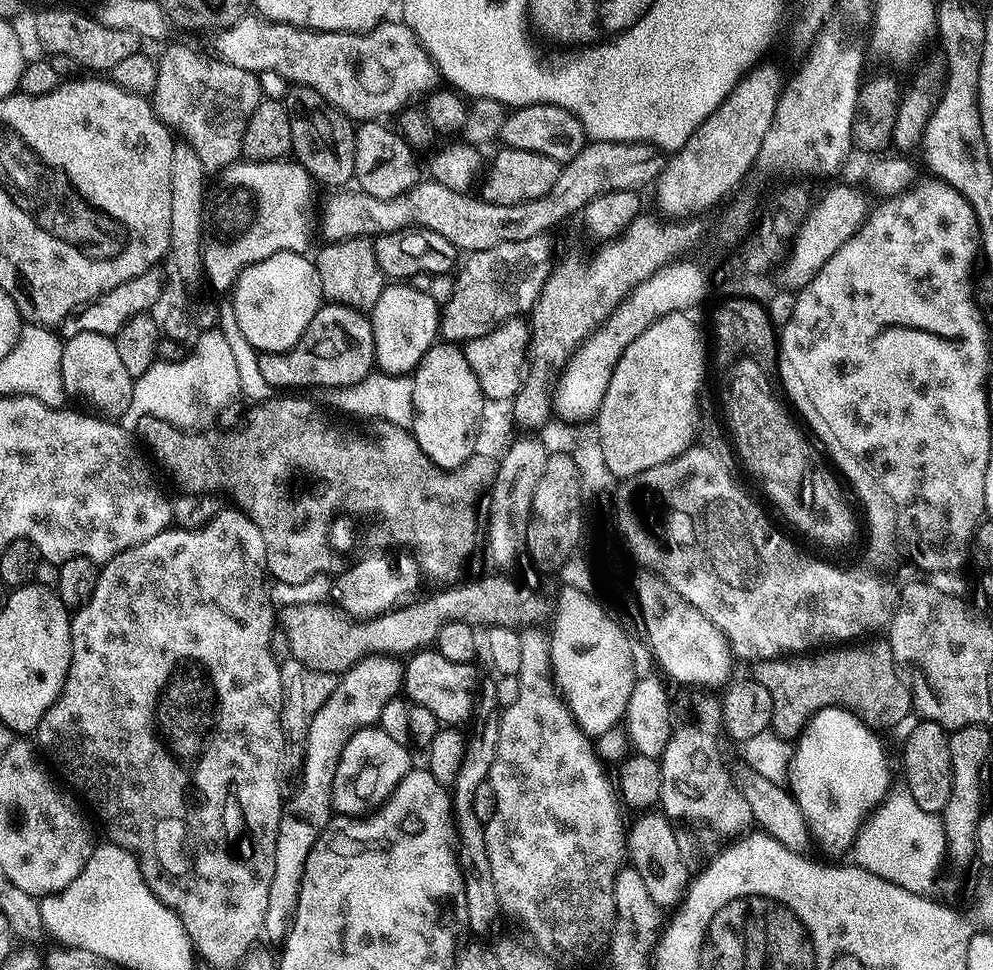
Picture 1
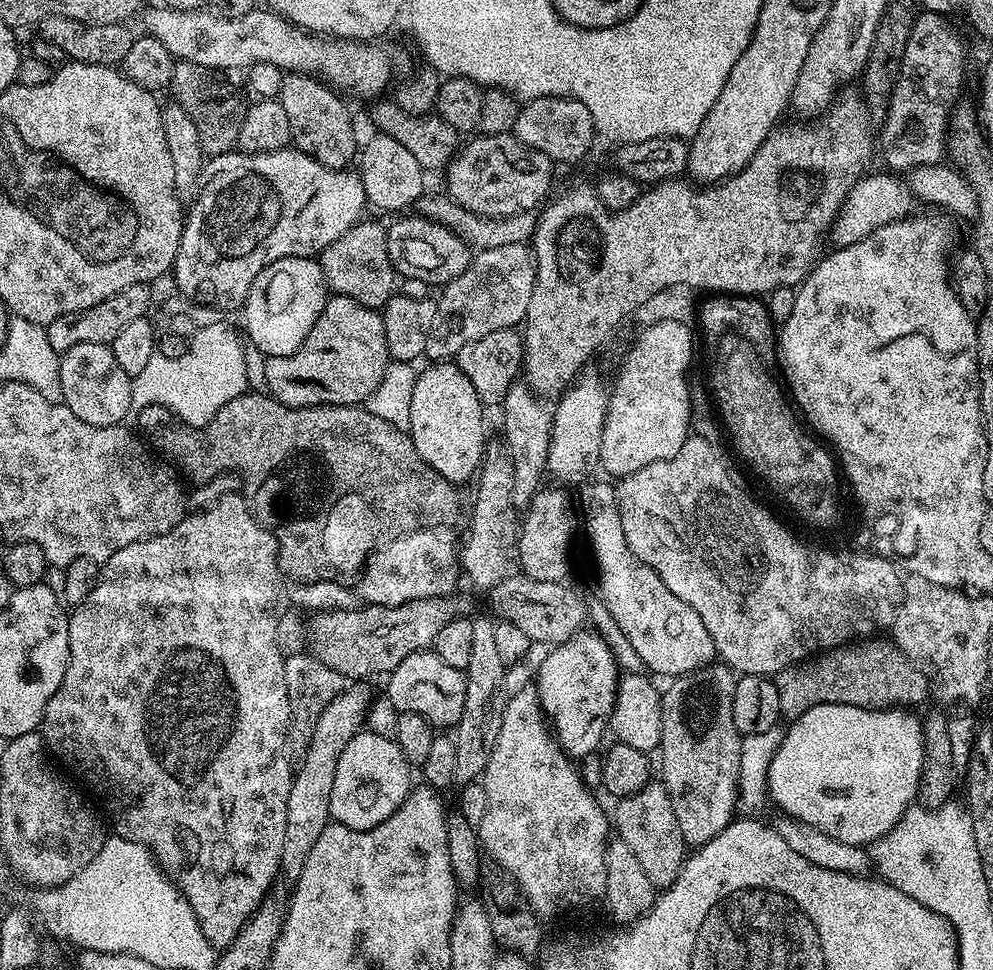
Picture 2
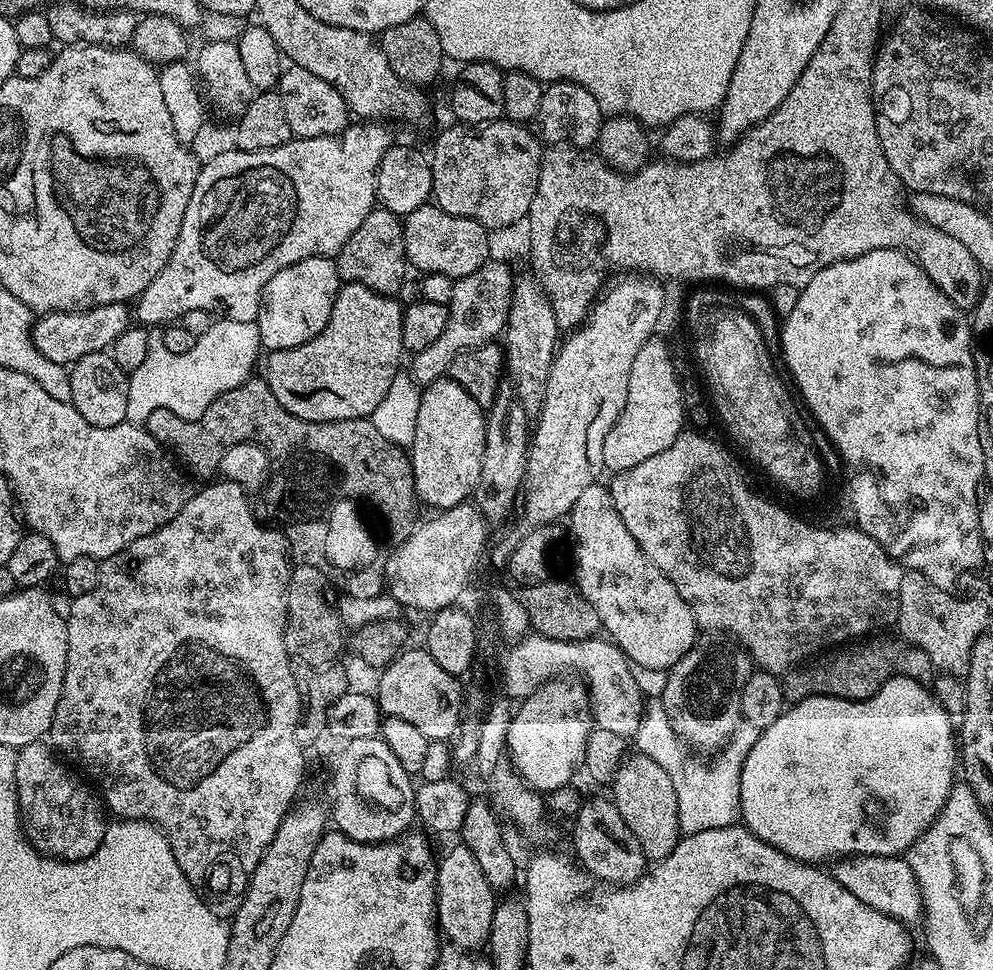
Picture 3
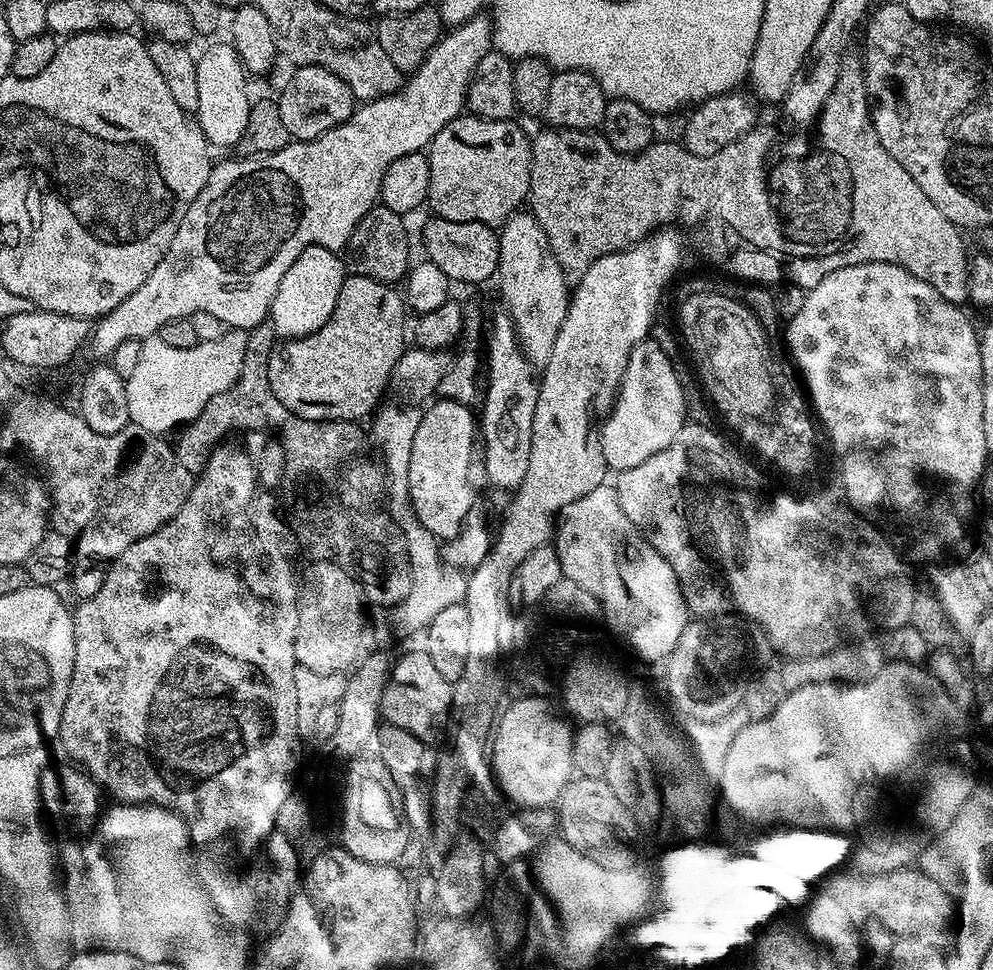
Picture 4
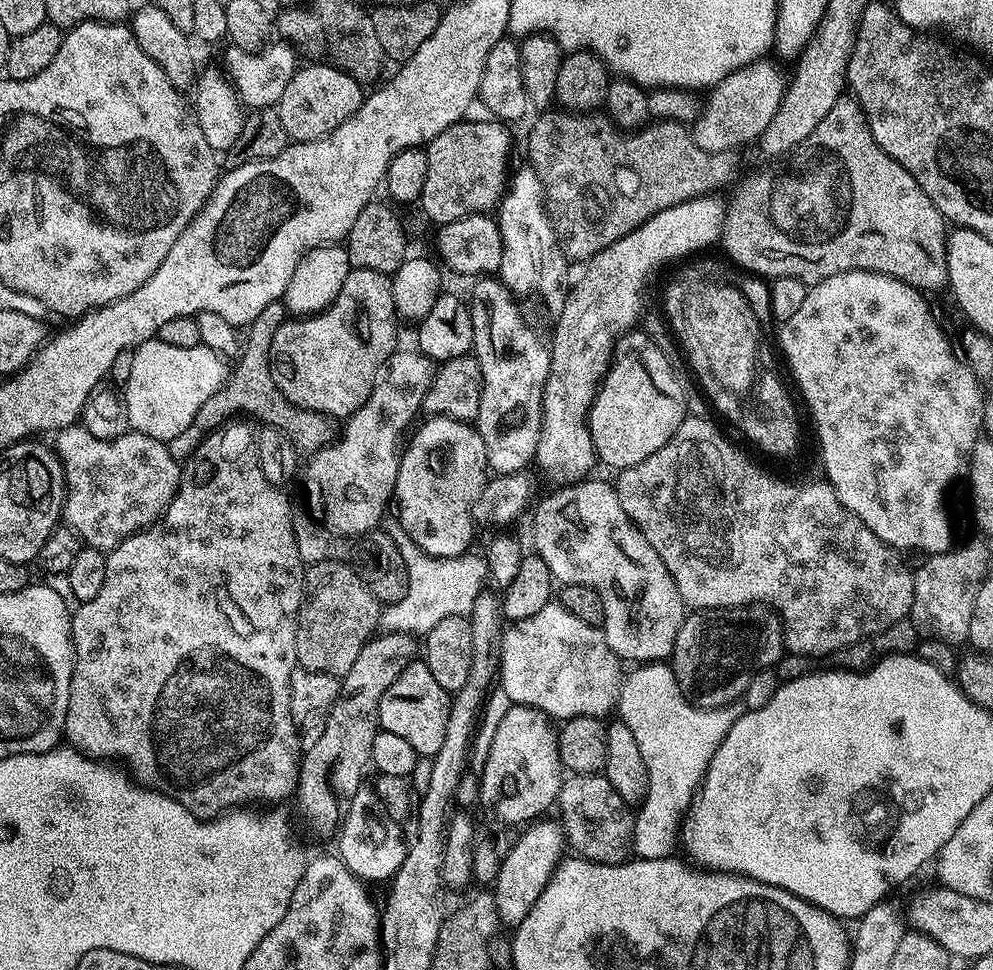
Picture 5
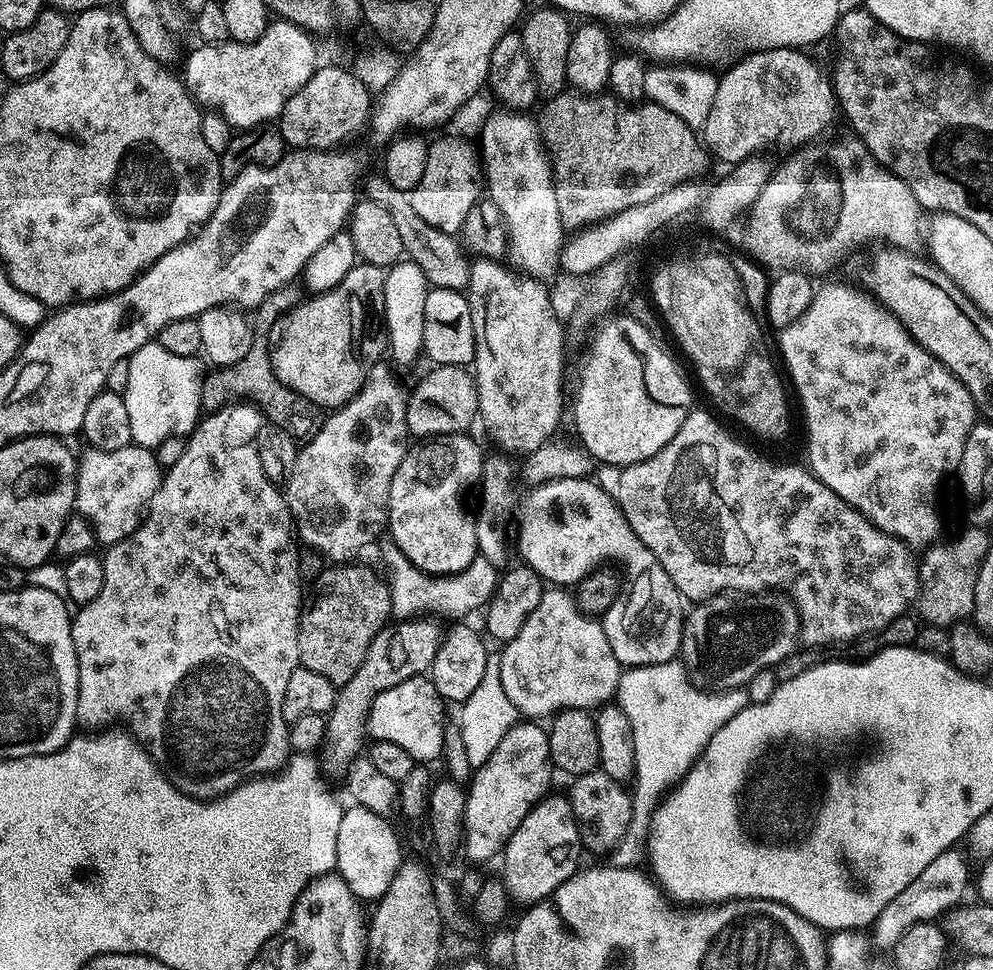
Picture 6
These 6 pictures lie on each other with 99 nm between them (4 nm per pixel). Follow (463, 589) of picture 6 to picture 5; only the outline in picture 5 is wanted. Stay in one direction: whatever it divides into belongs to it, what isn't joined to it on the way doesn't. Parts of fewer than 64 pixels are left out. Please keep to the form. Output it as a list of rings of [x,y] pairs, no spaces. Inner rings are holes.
[[[395,523],[393,528],[386,532],[386,537],[393,542],[399,550],[399,554],[406,566],[406,585],[404,593],[399,595],[394,604],[385,605],[380,613],[380,628],[385,632],[411,633],[415,636],[422,636],[433,629],[443,618],[471,615],[474,602],[480,593],[485,591],[489,581],[488,563],[485,557],[472,556],[473,553],[465,553],[463,556],[456,556],[454,559],[440,559],[426,555],[405,532],[401,524]]]

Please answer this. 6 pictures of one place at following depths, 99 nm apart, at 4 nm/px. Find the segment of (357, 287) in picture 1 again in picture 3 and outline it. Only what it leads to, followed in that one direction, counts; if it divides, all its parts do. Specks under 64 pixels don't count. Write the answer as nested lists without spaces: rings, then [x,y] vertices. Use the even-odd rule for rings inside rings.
[[[379,206],[372,209],[362,226],[346,238],[342,250],[334,257],[336,272],[345,284],[361,284],[383,296],[395,297],[396,291],[404,284],[404,226],[401,217]]]

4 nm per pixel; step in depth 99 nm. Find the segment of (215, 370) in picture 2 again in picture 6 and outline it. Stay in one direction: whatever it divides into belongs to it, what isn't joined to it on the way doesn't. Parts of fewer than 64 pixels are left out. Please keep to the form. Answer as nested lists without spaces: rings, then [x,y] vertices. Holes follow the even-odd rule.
[[[155,342],[143,344],[127,361],[130,379],[126,381],[126,390],[122,395],[126,411],[130,413],[132,443],[139,448],[155,450],[164,440],[191,434],[202,416],[201,361],[195,356],[181,358],[178,354],[170,354],[170,350],[162,350],[162,346]]]

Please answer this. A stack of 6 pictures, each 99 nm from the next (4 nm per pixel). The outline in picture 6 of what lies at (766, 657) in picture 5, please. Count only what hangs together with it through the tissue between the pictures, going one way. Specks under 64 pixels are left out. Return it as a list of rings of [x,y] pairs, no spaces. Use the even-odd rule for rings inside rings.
[[[765,590],[747,594],[721,594],[697,603],[696,608],[684,618],[684,629],[680,639],[679,655],[689,673],[701,685],[712,690],[743,688],[758,674],[767,668],[775,669],[788,656],[797,651],[801,643],[800,612],[791,596],[779,590]]]

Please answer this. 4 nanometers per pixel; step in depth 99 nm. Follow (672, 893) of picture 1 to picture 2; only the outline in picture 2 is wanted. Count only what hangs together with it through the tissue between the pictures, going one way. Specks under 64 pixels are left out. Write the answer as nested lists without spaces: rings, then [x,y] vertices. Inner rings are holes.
[[[650,782],[642,790],[629,796],[621,796],[615,801],[616,809],[611,809],[615,835],[638,858],[646,878],[650,878],[653,888],[669,888],[678,878],[686,859],[686,845],[682,830],[678,830],[678,818],[674,818],[674,806],[670,794],[666,794],[663,783]]]

